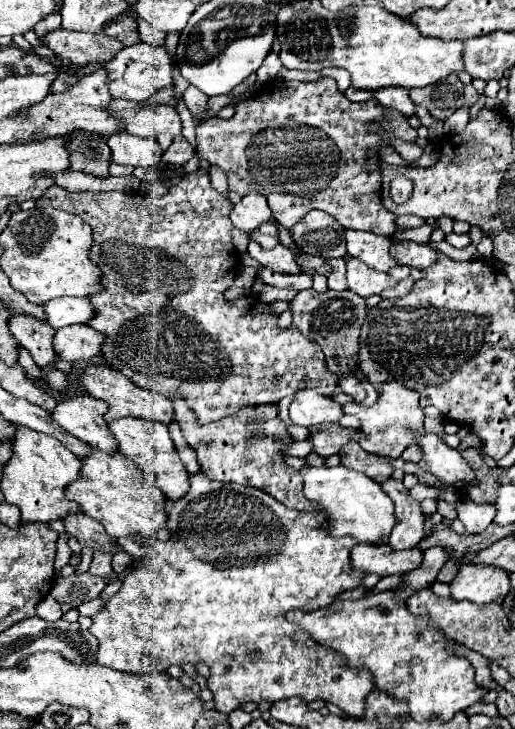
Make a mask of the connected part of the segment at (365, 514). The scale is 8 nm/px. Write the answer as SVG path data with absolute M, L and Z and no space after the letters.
M343 464L339 466L321 466L321 468L301 468L299 470L305 482L305 496L311 502L317 502L327 510L331 522L331 534L353 536L357 542L383 542L389 538L391 528L399 522L395 516L393 500L381 490L381 486L369 476L355 472Z

